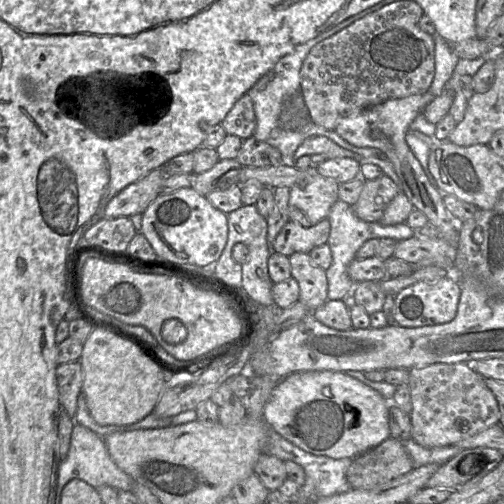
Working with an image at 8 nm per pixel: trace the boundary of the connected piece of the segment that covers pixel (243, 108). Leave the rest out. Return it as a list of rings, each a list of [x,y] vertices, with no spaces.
[[[244,94],[235,102],[221,125],[227,134],[236,135],[242,140],[253,136],[256,128],[256,114],[249,94]]]

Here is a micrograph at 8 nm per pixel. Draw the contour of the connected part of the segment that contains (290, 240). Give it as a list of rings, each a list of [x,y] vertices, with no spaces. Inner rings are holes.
[[[322,219],[311,227],[303,227],[289,220],[272,243],[272,252],[291,256],[295,252],[309,253],[313,248],[327,243],[330,235],[330,221]]]

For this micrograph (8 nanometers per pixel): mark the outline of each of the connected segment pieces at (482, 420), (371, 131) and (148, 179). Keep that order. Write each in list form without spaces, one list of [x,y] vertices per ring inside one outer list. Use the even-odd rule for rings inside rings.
[[[435,363],[409,370],[412,402],[411,437],[428,447],[445,447],[473,436],[499,423],[500,412],[493,392],[467,363]]]
[[[429,91],[423,94],[411,95],[405,98],[390,99],[381,104],[373,106],[369,109],[363,110],[355,116],[347,117],[339,121],[335,127],[335,132],[341,136],[348,143],[357,147],[370,147],[376,148],[387,155],[400,180],[400,189],[408,199],[411,201],[413,206],[418,210],[422,211],[433,225],[435,225],[442,238],[448,241],[452,246],[455,247],[455,251],[458,246],[459,229],[458,223],[452,218],[443,203],[443,193],[437,188],[435,184],[432,184],[427,176],[425,175],[421,164],[411,152],[408,147],[405,136],[409,131],[409,126],[416,116],[423,112],[423,109],[435,98]]]
[[[162,166],[128,185],[108,202],[103,210],[103,218],[143,214],[148,205],[160,194],[160,186],[164,178],[165,171]]]

